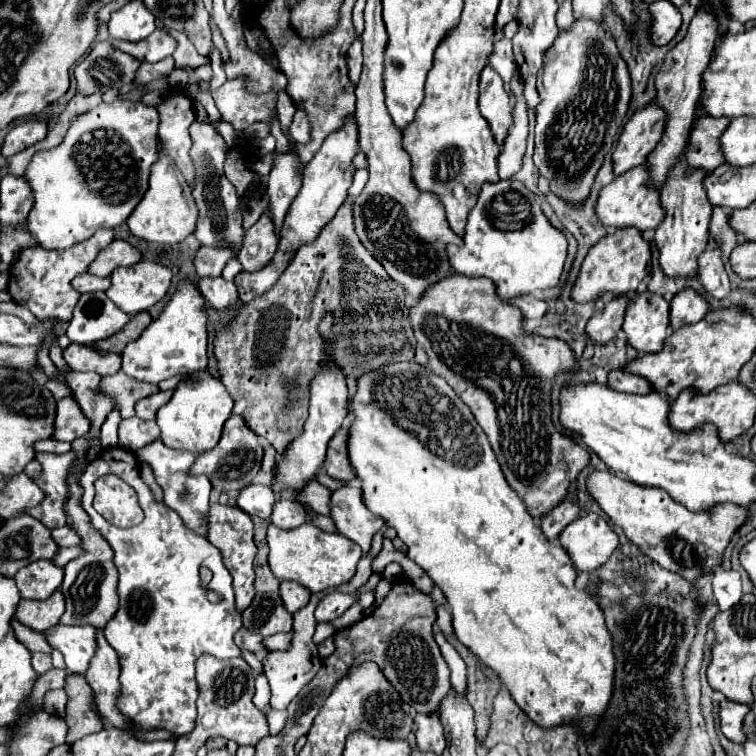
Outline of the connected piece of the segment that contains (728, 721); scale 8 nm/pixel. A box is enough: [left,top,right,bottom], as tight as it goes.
[719,700,747,744]

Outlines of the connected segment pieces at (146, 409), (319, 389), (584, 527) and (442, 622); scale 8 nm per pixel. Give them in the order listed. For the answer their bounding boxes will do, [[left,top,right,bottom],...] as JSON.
[[135,390,173,420],[271,366,349,496],[559,512,619,572],[437,606,453,636]]

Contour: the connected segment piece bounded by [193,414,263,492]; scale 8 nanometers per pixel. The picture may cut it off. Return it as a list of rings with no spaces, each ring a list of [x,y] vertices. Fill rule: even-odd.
[[[233,414],[225,422],[225,432],[221,436],[221,444],[213,448],[213,452],[205,452],[197,458],[197,464],[193,466],[193,472],[205,472],[209,476],[215,492],[239,492],[241,488],[249,486],[253,478],[257,476],[263,460],[263,446],[259,442],[259,436],[253,434],[245,422],[243,416]]]

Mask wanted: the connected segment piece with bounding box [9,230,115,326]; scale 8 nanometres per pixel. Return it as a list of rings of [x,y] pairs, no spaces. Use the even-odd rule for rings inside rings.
[[[99,230],[89,240],[83,240],[79,244],[73,244],[67,250],[45,250],[41,246],[23,250],[19,260],[9,270],[9,294],[17,304],[23,304],[31,310],[31,314],[39,320],[55,318],[61,326],[71,320],[73,308],[79,300],[79,292],[71,286],[71,280],[77,274],[87,272],[89,264],[95,260],[95,256],[107,248],[113,242],[115,234],[113,230]]]

